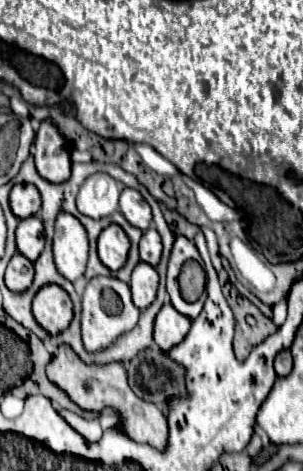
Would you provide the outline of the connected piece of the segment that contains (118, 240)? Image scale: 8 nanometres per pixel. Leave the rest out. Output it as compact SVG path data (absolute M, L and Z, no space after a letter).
M116 223L108 225L100 233L100 237L98 237L98 255L100 255L100 261L110 271L116 271L116 269L120 269L126 263L128 249L130 249L130 239L124 233L124 229L118 227Z

